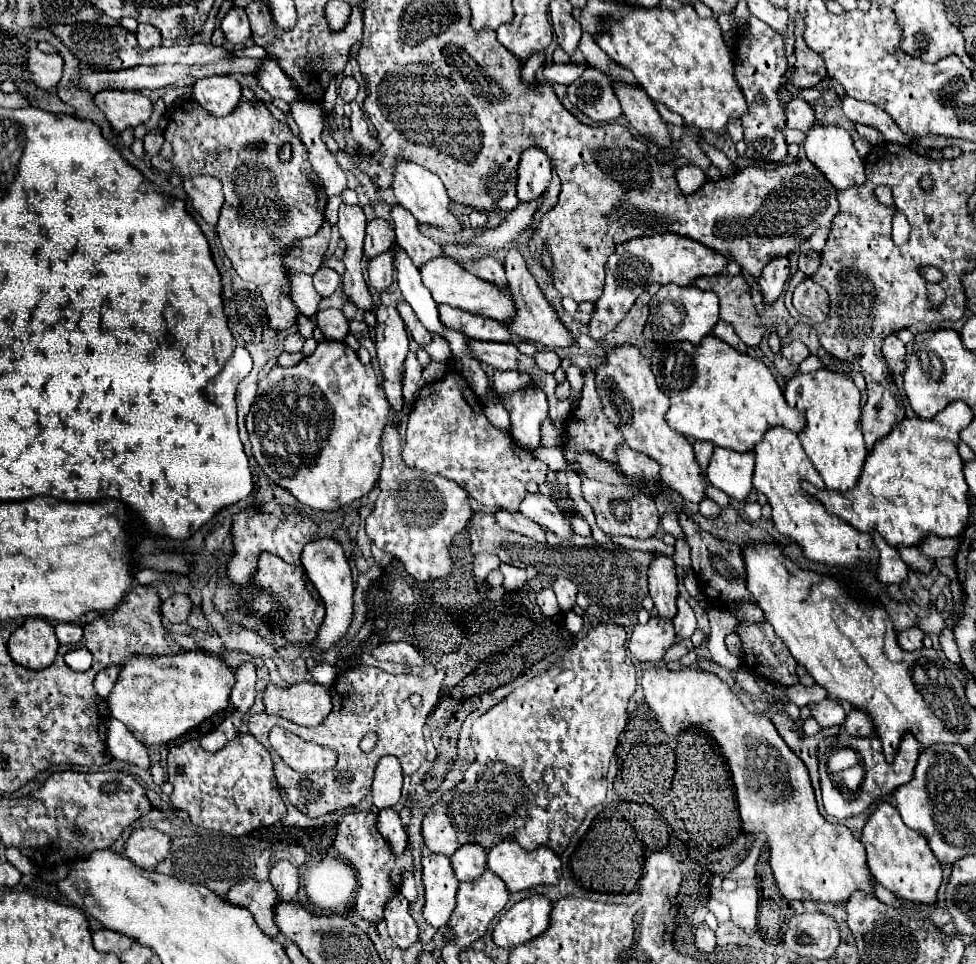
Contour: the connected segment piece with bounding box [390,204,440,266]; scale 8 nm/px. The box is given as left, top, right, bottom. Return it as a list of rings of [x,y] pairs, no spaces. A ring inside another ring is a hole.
[[[396,204],[396,206],[392,206],[390,216],[394,222],[396,242],[402,248],[406,248],[406,252],[410,254],[414,264],[422,266],[426,260],[440,256],[440,244],[436,244],[434,240],[430,240],[428,236],[424,236],[418,230],[418,222],[414,220],[414,216],[408,210],[404,210],[402,206]]]

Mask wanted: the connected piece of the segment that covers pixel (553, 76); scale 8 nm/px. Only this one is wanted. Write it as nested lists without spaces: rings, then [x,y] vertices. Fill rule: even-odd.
[[[546,64],[544,66],[544,80],[568,86],[582,72],[584,72],[584,66],[576,66],[576,64]]]

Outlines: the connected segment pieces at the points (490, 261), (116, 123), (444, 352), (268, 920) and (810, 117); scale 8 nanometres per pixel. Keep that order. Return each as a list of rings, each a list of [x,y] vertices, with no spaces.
[[[486,258],[486,260],[480,260],[480,262],[474,262],[474,264],[466,264],[464,266],[468,272],[472,272],[474,276],[498,286],[500,290],[508,290],[508,280],[506,280],[506,274],[504,274],[504,266],[496,260],[496,258]]]
[[[104,90],[94,96],[94,104],[104,112],[114,132],[136,128],[152,114],[152,102],[142,92],[130,90]]]
[[[432,336],[432,344],[424,346],[424,350],[430,354],[433,361],[449,362],[452,359],[450,348],[446,348],[446,340],[442,340],[440,336]]]
[[[248,880],[248,882],[236,884],[224,898],[232,904],[238,904],[250,910],[256,924],[266,936],[274,938],[280,932],[278,926],[274,924],[274,908],[276,908],[274,904],[278,904],[278,894],[274,892],[270,882]]]
[[[800,96],[792,98],[790,104],[784,110],[786,110],[786,124],[790,128],[798,128],[802,132],[806,132],[808,128],[812,128],[812,124],[814,124],[814,112],[812,112],[810,104],[806,100],[802,100]]]

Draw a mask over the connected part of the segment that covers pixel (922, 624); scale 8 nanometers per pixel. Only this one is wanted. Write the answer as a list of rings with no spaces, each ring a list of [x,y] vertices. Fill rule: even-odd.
[[[935,605],[932,606],[930,614],[918,619],[918,628],[920,628],[925,634],[934,633],[939,636],[945,628],[945,622],[943,616],[936,610]]]

